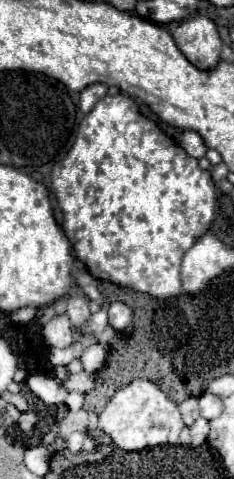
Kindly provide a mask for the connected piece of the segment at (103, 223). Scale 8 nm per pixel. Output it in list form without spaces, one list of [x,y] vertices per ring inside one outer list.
[[[116,94],[116,96],[104,96],[96,106],[94,110],[80,122],[80,128],[78,128],[78,136],[76,136],[76,142],[72,146],[72,150],[68,152],[68,156],[58,162],[54,168],[52,168],[52,174],[50,174],[50,180],[52,180],[52,192],[58,200],[58,206],[64,214],[64,230],[70,238],[70,242],[74,244],[74,250],[76,250],[76,256],[80,262],[84,262],[84,266],[88,268],[88,272],[92,276],[96,276],[98,280],[106,280],[106,282],[114,282],[118,286],[126,286],[130,290],[136,290],[136,292],[144,292],[144,294],[150,294],[158,300],[164,300],[164,298],[174,298],[182,292],[182,282],[180,282],[180,264],[182,264],[182,256],[186,254],[186,250],[192,246],[192,242],[196,242],[196,238],[200,234],[204,234],[204,230],[208,230],[210,222],[214,220],[212,218],[212,200],[214,200],[214,206],[216,206],[216,192],[214,192],[214,182],[210,178],[210,172],[204,172],[200,170],[198,166],[198,160],[194,158],[188,158],[188,154],[184,154],[184,150],[180,146],[176,146],[152,120],[148,120],[146,116],[142,116],[138,112],[138,106],[136,102],[126,96],[126,94]]]

